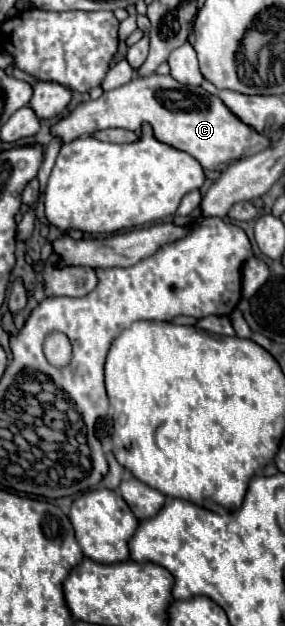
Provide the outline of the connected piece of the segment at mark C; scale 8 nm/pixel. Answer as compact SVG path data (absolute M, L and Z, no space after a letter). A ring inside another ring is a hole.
M157 73L135 77L123 87L105 91L99 99L79 103L69 115L51 125L51 135L63 139L63 143L71 143L77 137L93 135L103 129L129 129L139 133L143 123L151 125L157 141L189 153L205 171L223 171L229 163L269 147L269 137L241 123L219 97L209 95L201 87L185 87L171 75Z

